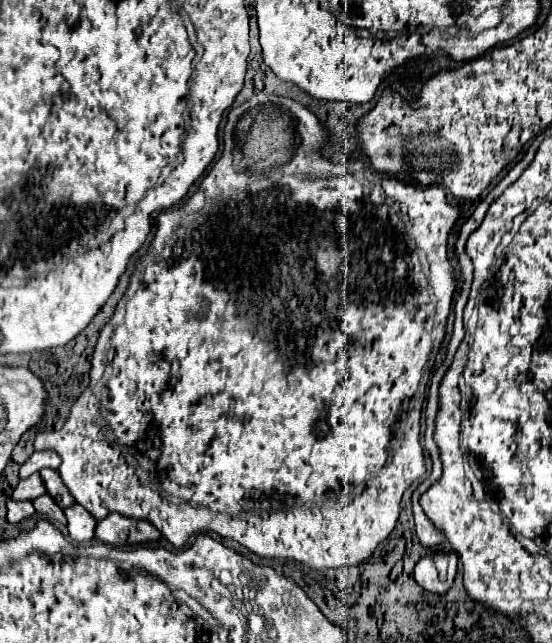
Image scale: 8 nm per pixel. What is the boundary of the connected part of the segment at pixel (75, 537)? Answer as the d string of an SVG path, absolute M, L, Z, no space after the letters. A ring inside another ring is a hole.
M77 503L65 509L65 517L67 517L67 531L71 541L75 543L87 543L93 539L95 535L95 525L97 521Z

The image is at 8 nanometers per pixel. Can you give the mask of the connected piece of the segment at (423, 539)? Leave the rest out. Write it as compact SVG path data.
M431 477L427 481L423 481L415 491L413 491L413 517L415 517L415 529L417 529L417 537L419 537L419 543L427 549L433 549L433 547L439 547L443 541L445 541L445 535L435 531L435 527L431 525L431 521L425 517L421 505L419 505L419 497L431 487Z

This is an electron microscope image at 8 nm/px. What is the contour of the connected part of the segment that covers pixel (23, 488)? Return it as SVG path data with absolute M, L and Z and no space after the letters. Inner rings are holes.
M35 473L35 475L31 475L29 479L25 479L17 485L17 489L13 491L13 499L15 501L33 501L33 499L45 495L45 493L47 491L43 487L43 479L39 477L39 473Z

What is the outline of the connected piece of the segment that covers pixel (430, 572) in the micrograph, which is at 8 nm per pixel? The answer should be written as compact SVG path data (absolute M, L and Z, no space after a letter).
M449 553L449 567L447 567L445 573L439 573L439 569L435 567L433 557L427 555L415 567L415 581L429 593L445 595L453 585L455 573L457 573L457 557L455 557L455 553Z

